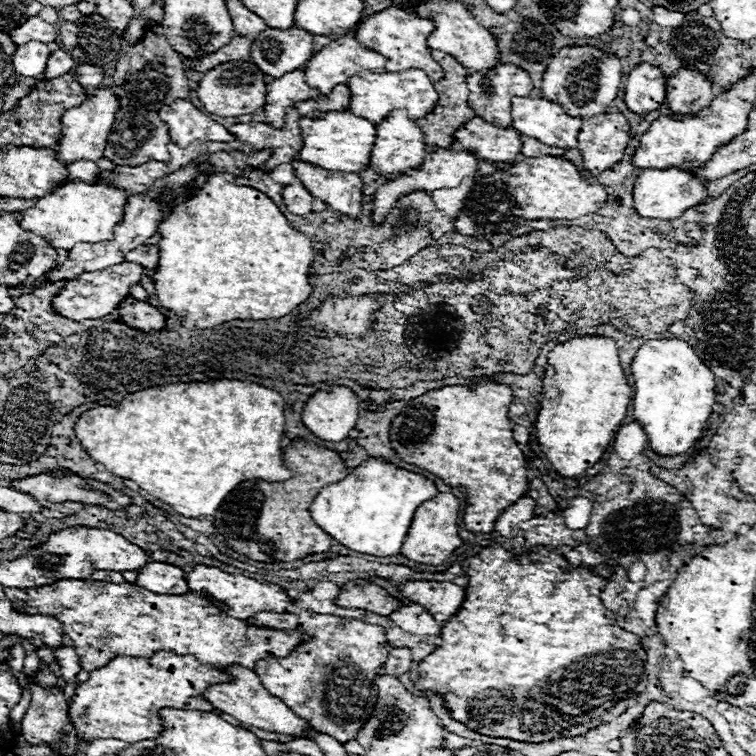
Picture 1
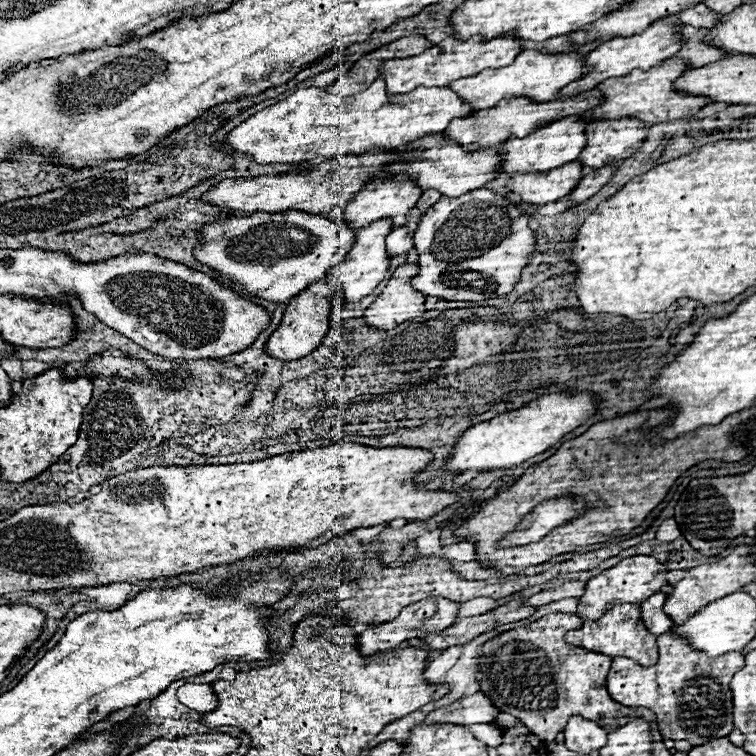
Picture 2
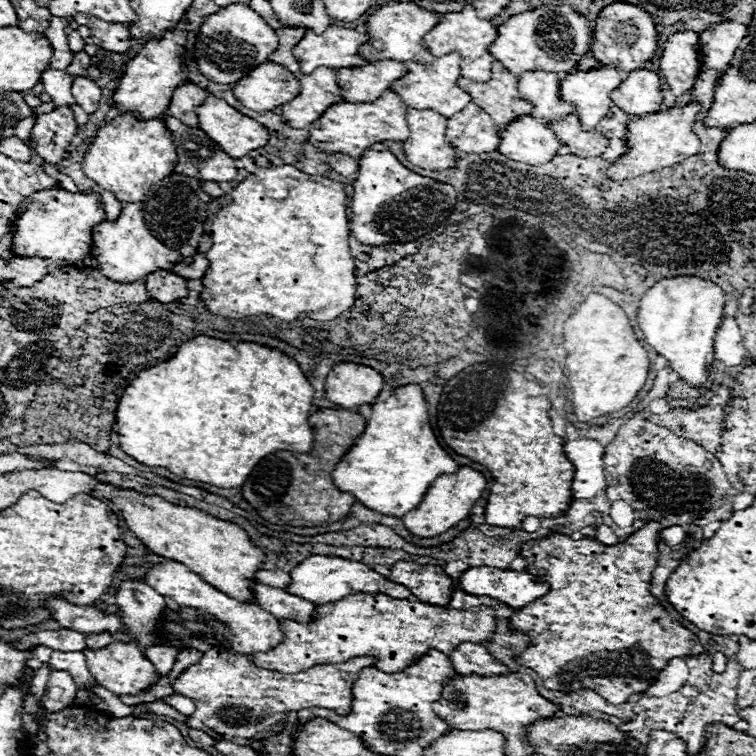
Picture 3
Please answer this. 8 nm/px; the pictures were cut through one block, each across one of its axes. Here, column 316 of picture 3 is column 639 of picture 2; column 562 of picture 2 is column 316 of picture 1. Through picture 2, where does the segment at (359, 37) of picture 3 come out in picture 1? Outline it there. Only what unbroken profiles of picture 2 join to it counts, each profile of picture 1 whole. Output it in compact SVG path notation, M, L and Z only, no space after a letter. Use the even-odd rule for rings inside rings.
M302 68L288 72L280 78L274 78L266 88L266 104L264 104L266 122L272 124L274 128L276 126L282 128L288 106L292 106L294 102L314 100L318 96L320 96L320 92L306 84Z

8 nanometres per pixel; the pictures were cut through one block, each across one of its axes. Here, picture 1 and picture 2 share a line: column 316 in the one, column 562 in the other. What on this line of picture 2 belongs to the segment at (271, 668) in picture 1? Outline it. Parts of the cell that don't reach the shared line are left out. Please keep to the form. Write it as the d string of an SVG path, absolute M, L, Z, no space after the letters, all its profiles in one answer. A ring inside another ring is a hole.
M546 614L540 620L508 630L482 646L480 690L500 712L520 718L520 722L544 742L554 742L570 716L582 716L606 730L616 730L638 716L654 722L650 710L628 708L610 698L606 676L612 666L612 656L598 656L596 652L586 652L566 642L566 632L580 628L582 622L584 620L576 614Z

